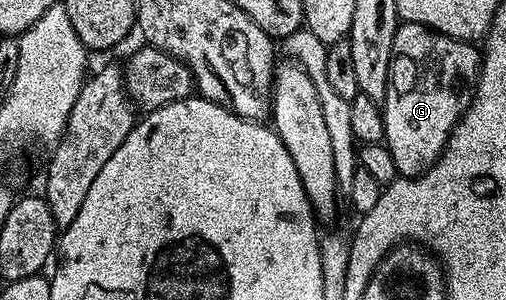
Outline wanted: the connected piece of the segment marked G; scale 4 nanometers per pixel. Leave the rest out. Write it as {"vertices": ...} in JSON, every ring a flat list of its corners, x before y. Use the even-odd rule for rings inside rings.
{"vertices":[[399,22,388,65,389,91,380,104,386,130,384,145,396,161,399,176,415,179,438,162,450,130,470,108,481,68,482,56,473,42,453,39,419,23]]}

